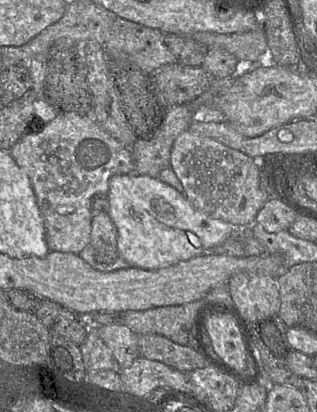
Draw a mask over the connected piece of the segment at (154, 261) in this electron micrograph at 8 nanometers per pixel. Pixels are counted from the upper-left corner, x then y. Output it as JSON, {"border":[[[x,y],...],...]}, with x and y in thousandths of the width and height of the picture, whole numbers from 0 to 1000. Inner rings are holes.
{"border":[[[404,420],[360,425],[344,434],[341,519],[369,556],[369,614],[413,646],[454,655],[495,655],[596,631],[628,619],[675,617],[672,602],[703,590],[748,551],[735,544],[669,529],[618,507],[543,451],[464,425]]]}

